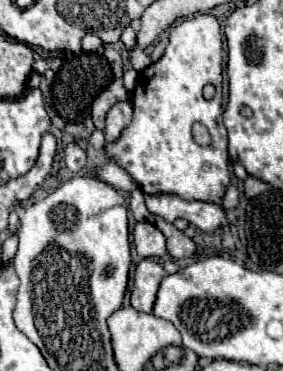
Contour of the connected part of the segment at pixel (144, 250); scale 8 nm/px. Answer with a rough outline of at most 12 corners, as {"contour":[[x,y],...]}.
{"contour":[[136,223],[140,257],[166,255],[166,239],[152,223]]}

